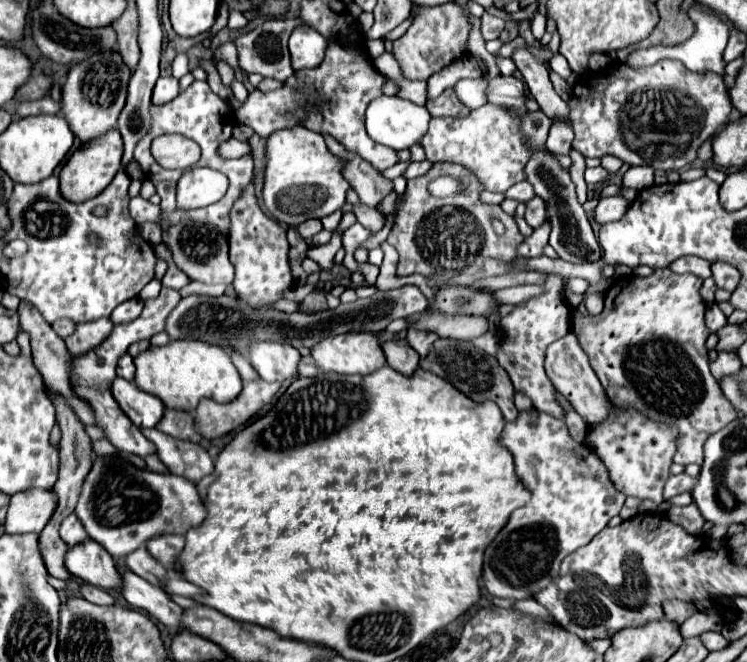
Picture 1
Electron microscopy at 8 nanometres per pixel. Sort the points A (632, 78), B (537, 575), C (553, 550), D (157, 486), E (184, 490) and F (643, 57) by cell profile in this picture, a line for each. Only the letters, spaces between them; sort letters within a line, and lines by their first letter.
A
B C
D E
F

